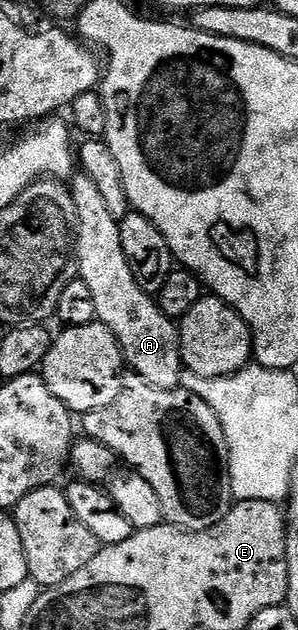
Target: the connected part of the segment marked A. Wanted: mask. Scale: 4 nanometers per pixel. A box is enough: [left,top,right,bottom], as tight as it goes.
[69,173,185,390]

